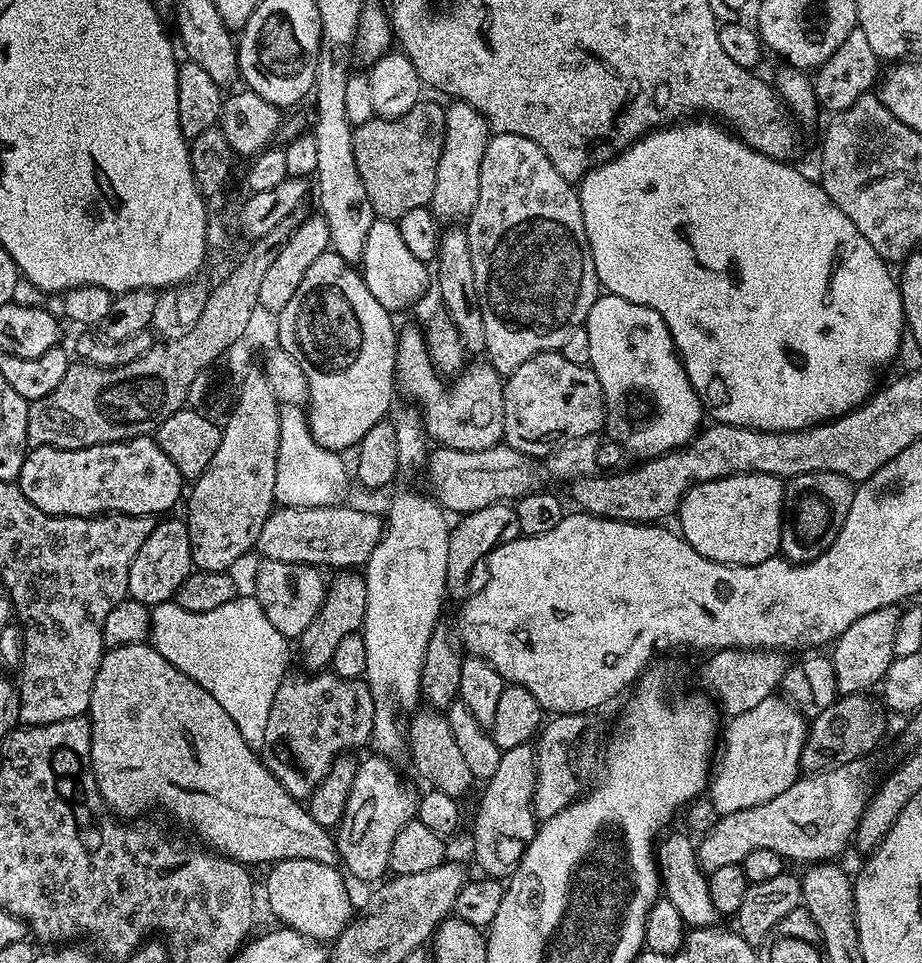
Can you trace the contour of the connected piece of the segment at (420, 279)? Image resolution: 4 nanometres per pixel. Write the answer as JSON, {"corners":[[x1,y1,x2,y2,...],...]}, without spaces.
{"corners":[[377,218,370,226,360,263,360,273,367,289,388,312,398,314,416,303,432,286,432,274,425,261,415,257,402,239,399,225]]}

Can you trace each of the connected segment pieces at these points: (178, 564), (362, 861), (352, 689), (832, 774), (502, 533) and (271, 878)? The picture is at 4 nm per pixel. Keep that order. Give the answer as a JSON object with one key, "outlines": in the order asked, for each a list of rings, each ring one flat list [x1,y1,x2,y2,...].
{"outlines":[[[164,518,157,523,150,538,142,542,142,550,134,554,134,562,130,562,128,595,149,606,169,603,175,597,178,586,182,586,182,582,186,582,186,578,194,571,187,523,183,519,168,519,172,518]],[[379,754,371,755,364,761,361,759,356,765,354,786,350,786,350,798,346,798,344,817,334,829,334,839,340,855,340,864,346,869,347,875,357,876,360,880,376,882,389,871,390,846,394,846,394,838,398,838,398,830,402,830,402,826,406,826,406,822,410,822,415,817,418,796,404,785,399,770,392,765,395,763,389,757]],[[331,670,304,674,308,676,292,675,285,675,278,686,278,694,274,694,274,706,270,706,270,718,266,722,262,759,264,765,276,775,280,785,294,799,304,802,324,781,337,756,352,750,348,748,360,748,371,741,376,703,363,679,346,680]],[[855,760,849,764,843,764,837,768,827,768,825,772,813,772,811,774,801,775,790,786,790,790,782,790,782,794,778,794,778,798,770,798,770,802,762,802,762,806,750,806,746,810,734,810,734,814,726,814,720,816,717,824,713,826,709,832,704,833,698,840,698,859,700,867,705,873,718,870,718,866,730,866,731,864,740,864,746,858,746,854,750,854,750,850,774,850,774,854,783,856,785,861,792,860,808,860,807,862,832,862,837,859,836,855,843,850,844,847,849,847,850,841,855,837,856,827,864,813,864,807,868,804,870,795,870,784,868,788,868,768,864,760]],[[511,503,491,504,477,512,461,515,451,525,448,533,448,557,446,558,447,595,456,602,468,600,488,581,488,556,505,540,514,540,521,535,520,520]],[[290,858,278,860,267,869,268,877,264,880,264,896,268,899,268,908,277,916,279,923,285,928,292,928,298,934,308,936,311,940,321,942,335,941,342,929,348,925,354,915,352,908,352,896,344,885,346,876,337,866,326,866,317,860,306,858]]]}

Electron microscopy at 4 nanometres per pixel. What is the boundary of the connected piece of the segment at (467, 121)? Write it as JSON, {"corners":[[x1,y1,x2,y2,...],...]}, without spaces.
{"corners":[[452,102,444,113,444,145,442,158,438,160,438,178,434,182,431,209,440,222,464,222,474,210,478,202,478,186,482,178,482,158,486,154,486,146,490,139,490,129,480,112,476,112,469,104]]}

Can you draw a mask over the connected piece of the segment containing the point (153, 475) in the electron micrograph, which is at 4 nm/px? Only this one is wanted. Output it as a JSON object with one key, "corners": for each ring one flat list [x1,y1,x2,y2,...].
{"corners":[[151,435,89,448,34,448,25,456,18,477,22,494,51,516,119,514,156,518,171,513,168,511,179,500,181,503,180,487,185,484,178,466,170,462]]}

